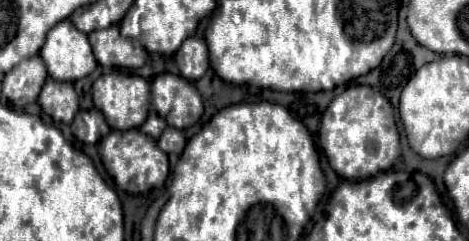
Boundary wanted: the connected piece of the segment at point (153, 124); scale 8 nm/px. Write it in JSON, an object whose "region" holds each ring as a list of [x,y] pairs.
{"region":[[[152,110],[152,112],[150,112],[150,116],[146,118],[146,122],[140,126],[140,130],[142,130],[144,134],[152,136],[154,140],[158,140],[158,138],[160,138],[160,134],[164,132],[164,128],[166,128],[164,120],[160,120],[160,116],[156,116],[156,112],[154,112],[154,110]]]}

